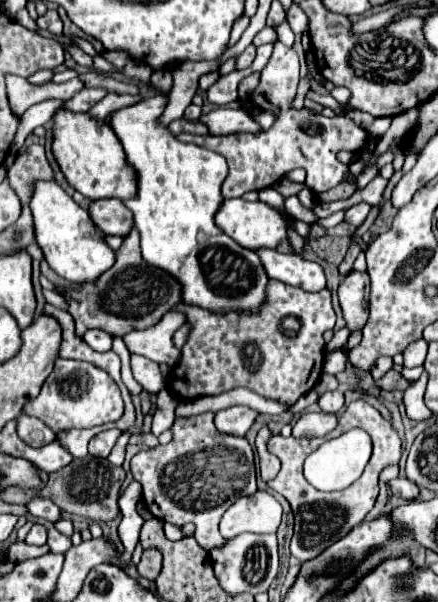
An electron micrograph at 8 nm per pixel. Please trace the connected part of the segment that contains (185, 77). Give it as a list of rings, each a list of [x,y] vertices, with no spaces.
[[[194,62],[194,64],[180,64],[172,76],[174,76],[174,86],[170,90],[170,104],[166,106],[164,114],[160,116],[160,124],[168,126],[172,120],[182,118],[184,110],[192,102],[192,96],[198,90],[198,78],[206,72],[218,70],[218,64],[206,64],[206,62]]]

